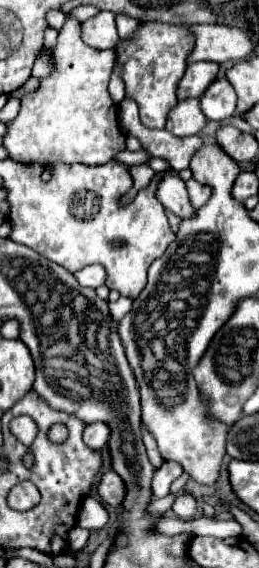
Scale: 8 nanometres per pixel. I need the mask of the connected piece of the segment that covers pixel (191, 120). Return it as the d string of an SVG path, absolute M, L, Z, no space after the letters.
M182 99L170 109L166 129L178 137L186 137L186 135L198 135L204 123L206 117L202 115L200 99Z

